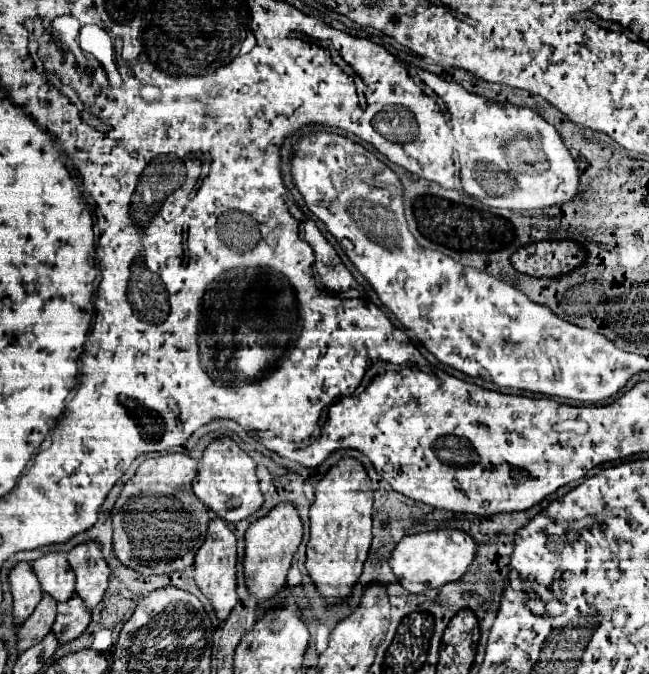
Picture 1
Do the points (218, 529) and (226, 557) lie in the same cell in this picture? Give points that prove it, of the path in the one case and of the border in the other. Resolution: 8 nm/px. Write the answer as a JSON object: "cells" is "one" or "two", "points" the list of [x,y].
{"cells":"one","points":[[231,547]]}

